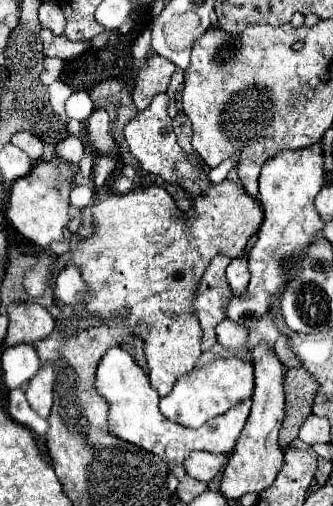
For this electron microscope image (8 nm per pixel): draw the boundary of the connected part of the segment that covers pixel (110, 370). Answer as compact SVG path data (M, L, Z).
M111 347L99 367L95 379L97 391L109 403L109 429L123 441L139 445L159 457L163 457L169 465L181 465L191 451L213 451L213 453L229 453L235 447L235 441L241 435L241 429L249 417L251 401L243 399L241 403L233 405L223 415L217 415L205 421L199 429L183 427L167 417L161 415L157 403L157 391L149 385L149 377L143 369L131 359L131 355L121 347Z

